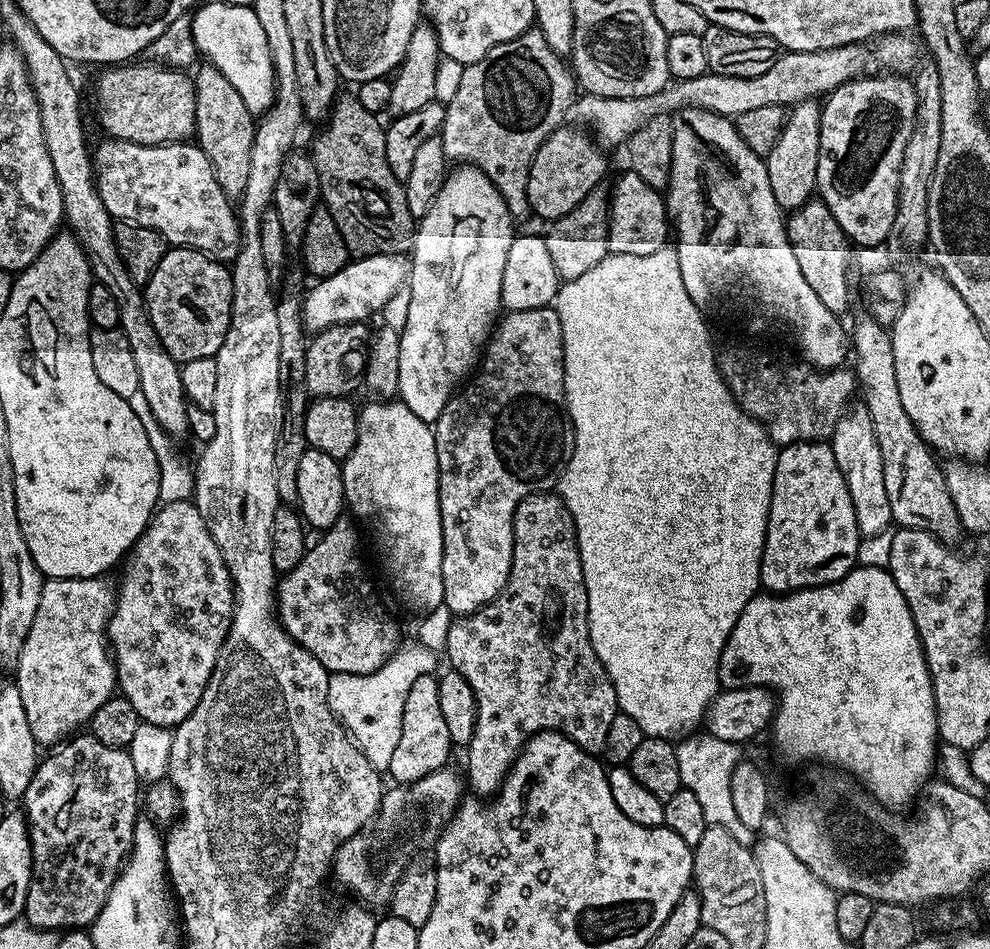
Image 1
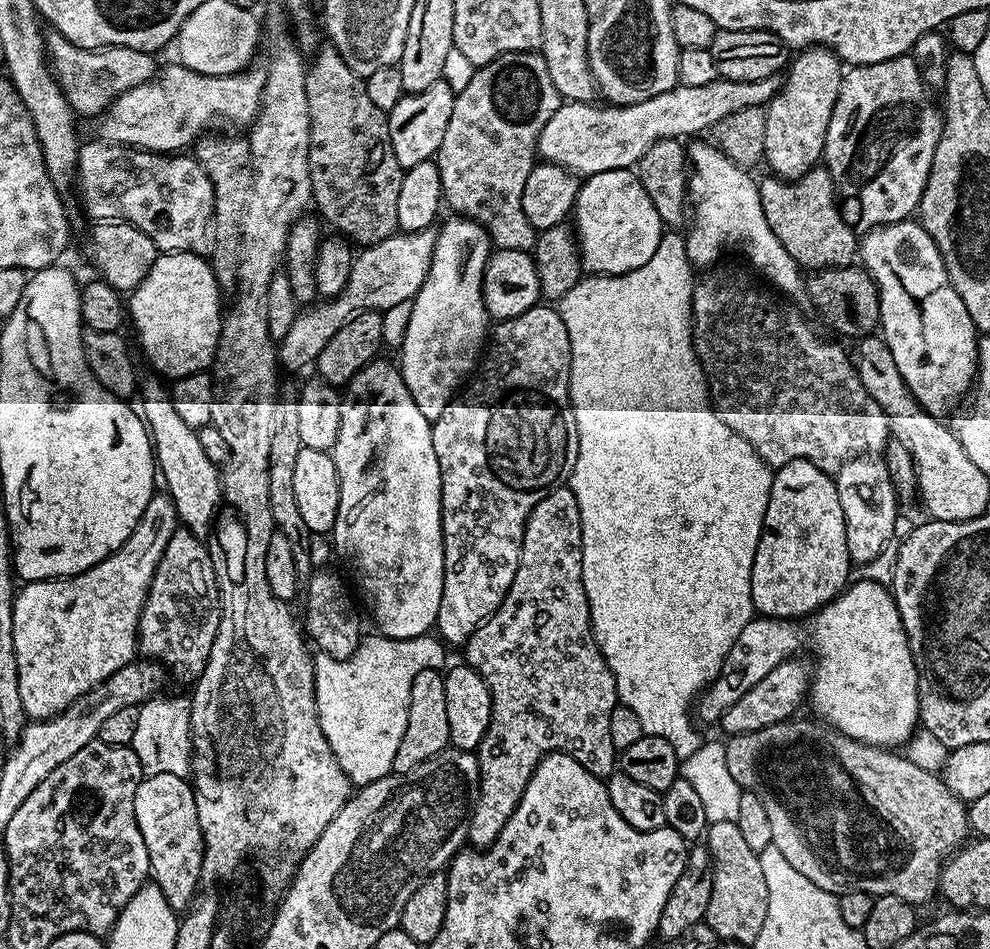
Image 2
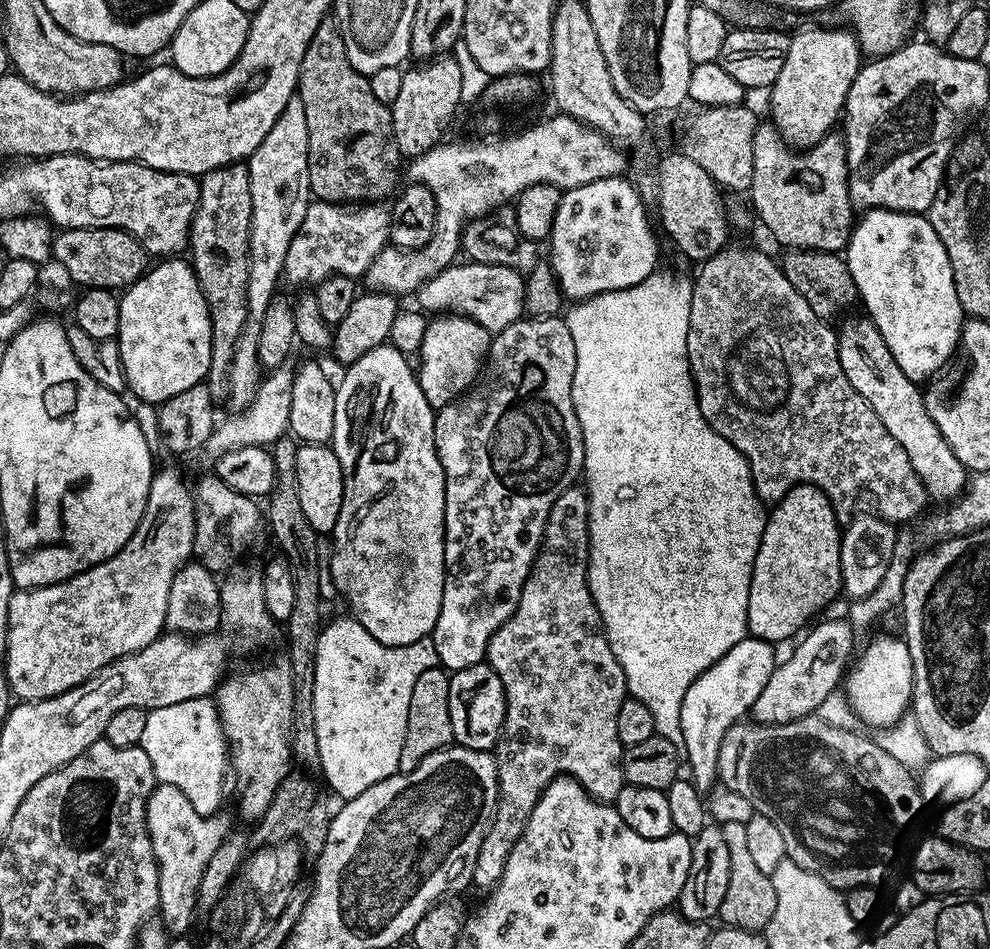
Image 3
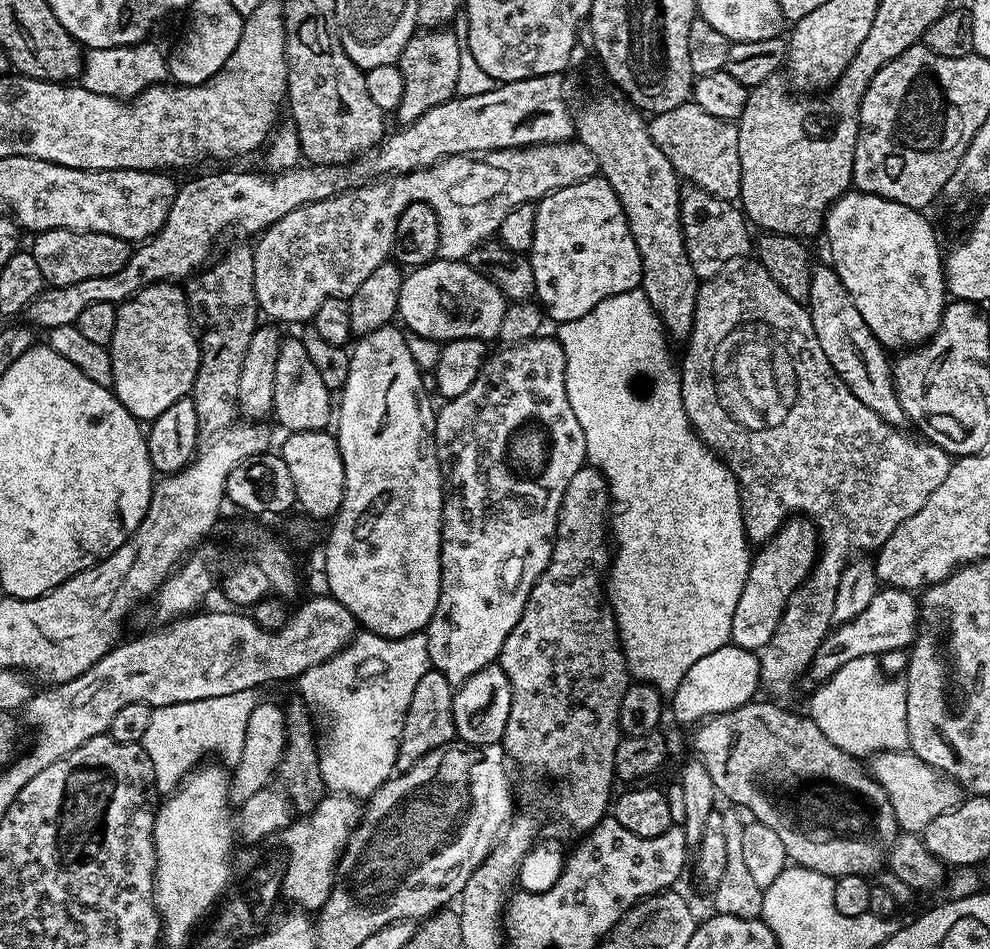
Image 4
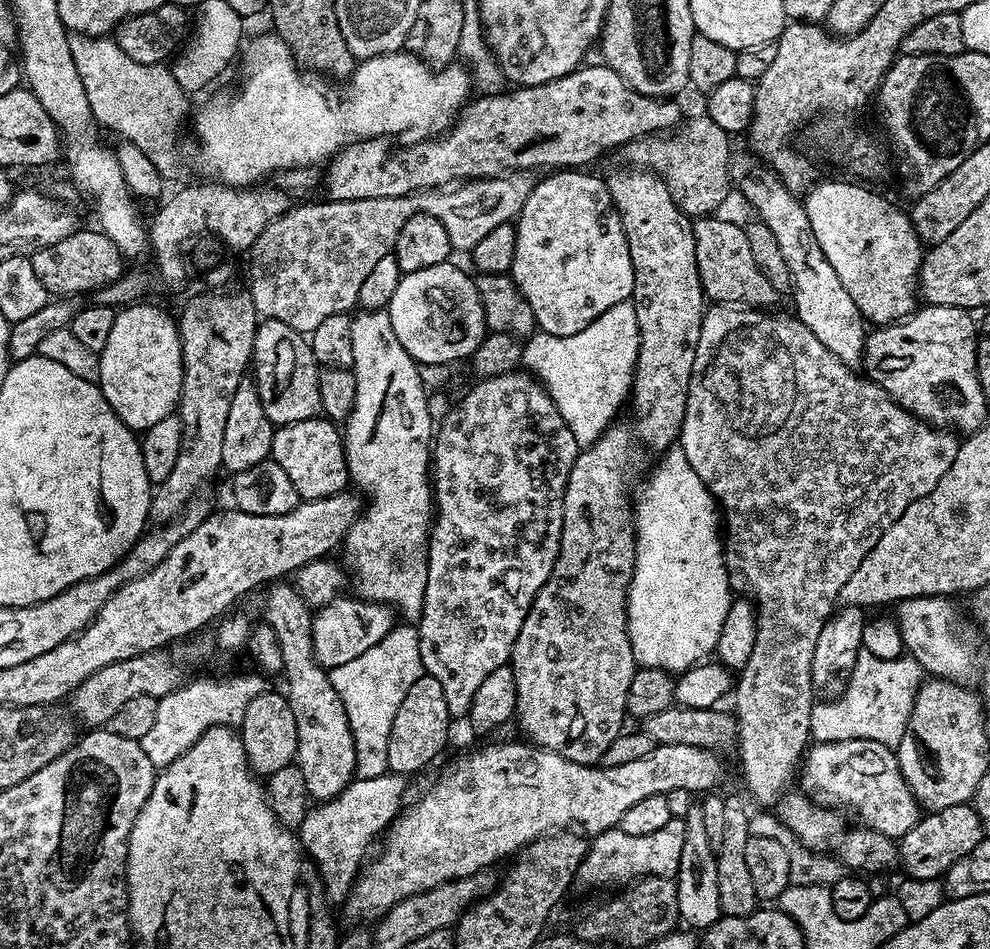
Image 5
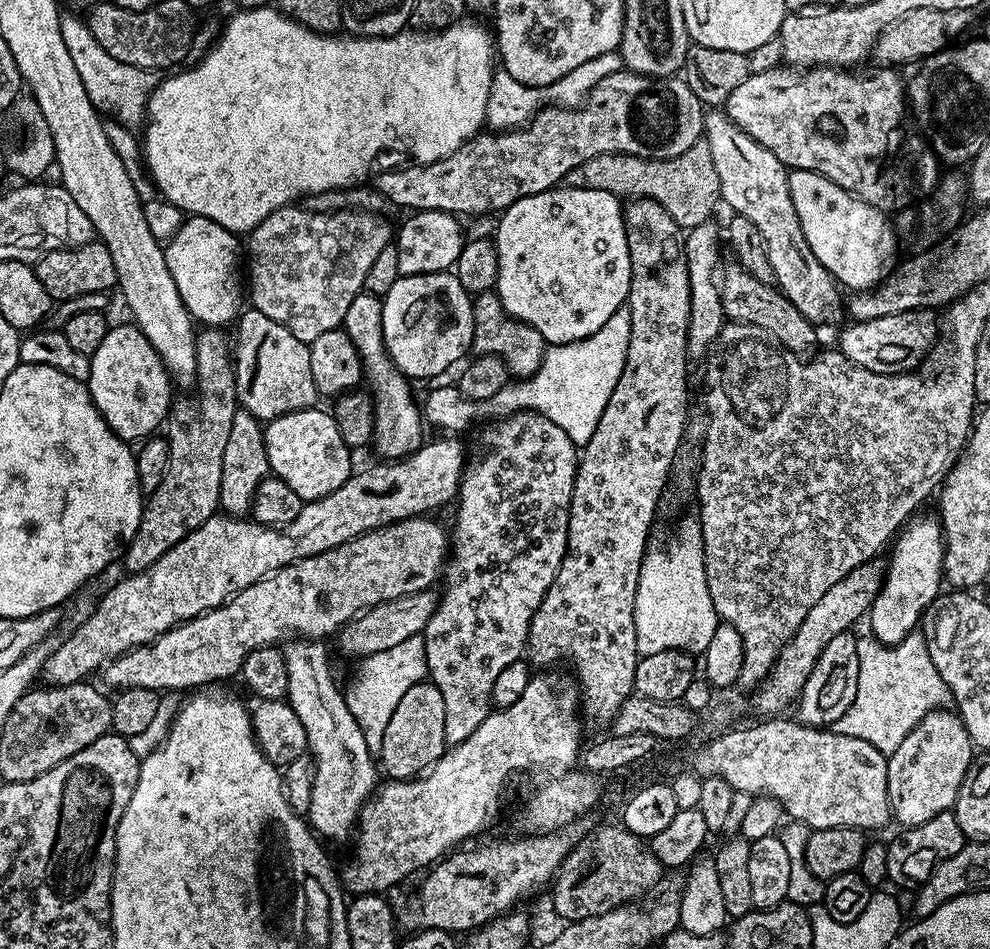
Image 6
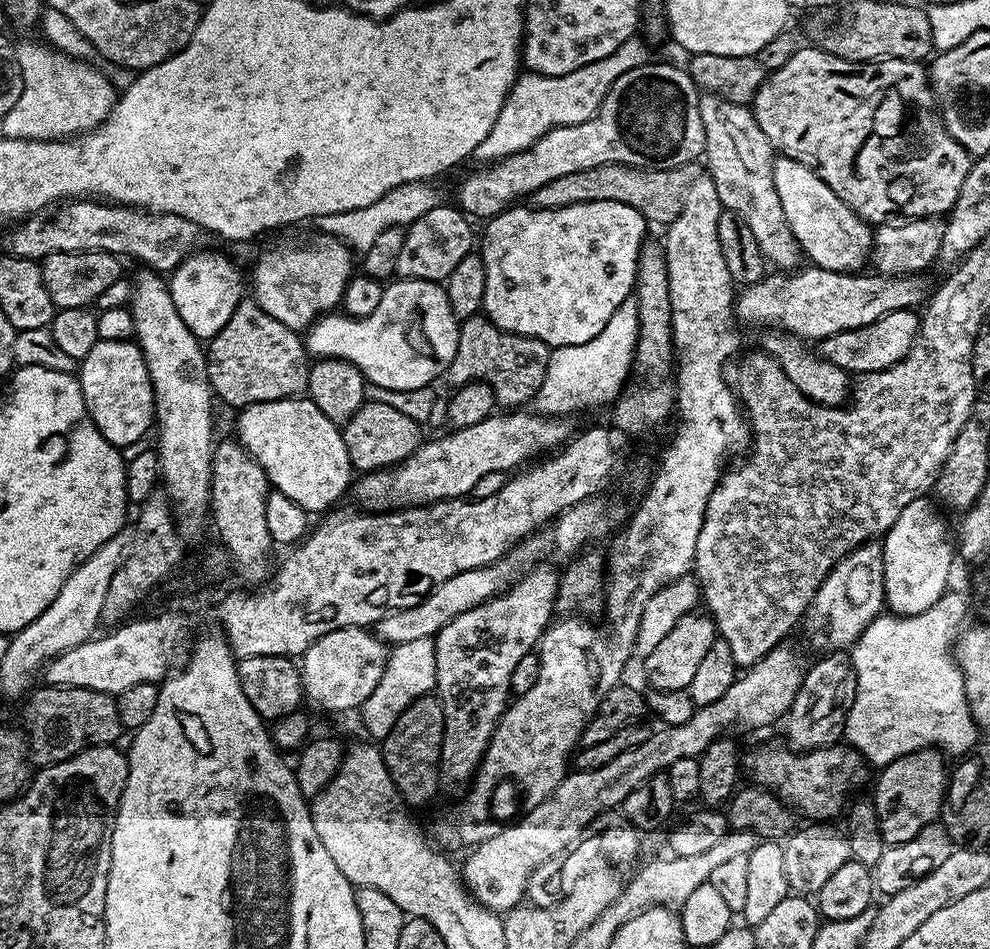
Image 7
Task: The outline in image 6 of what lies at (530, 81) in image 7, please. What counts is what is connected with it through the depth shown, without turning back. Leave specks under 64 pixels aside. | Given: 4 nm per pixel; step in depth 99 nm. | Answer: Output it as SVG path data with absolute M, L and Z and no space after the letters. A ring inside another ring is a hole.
M619 51L598 54L598 58L590 58L590 62L582 62L570 74L562 74L558 82L545 88L526 86L518 82L518 78L510 78L510 74L503 70L493 71L490 82L490 94L486 98L485 125L494 132L506 132L514 128L523 128L541 108L579 108L591 96L594 86L602 82L610 74L621 71L622 61Z

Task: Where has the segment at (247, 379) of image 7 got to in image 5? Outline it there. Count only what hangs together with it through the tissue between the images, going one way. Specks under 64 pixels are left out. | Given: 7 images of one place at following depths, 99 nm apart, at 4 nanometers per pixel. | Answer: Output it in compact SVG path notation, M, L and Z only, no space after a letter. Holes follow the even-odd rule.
M261 319L256 325L252 351L256 389L262 398L262 410L273 426L283 426L313 419L320 412L318 382L320 368L305 333L292 329L285 322Z

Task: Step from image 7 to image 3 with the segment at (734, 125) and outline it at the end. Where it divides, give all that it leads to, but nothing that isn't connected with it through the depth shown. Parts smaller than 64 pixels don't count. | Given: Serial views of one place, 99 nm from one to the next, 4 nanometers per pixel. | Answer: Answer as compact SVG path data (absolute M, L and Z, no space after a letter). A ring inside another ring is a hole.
M867 315L852 316L844 329L839 329L836 338L836 349L842 370L846 378L850 378L850 386L878 414L878 422L890 430L894 442L906 450L906 458L910 458L910 466L914 466L914 474L922 482L925 493L936 500L952 502L963 493L970 473L958 458L954 458L954 450L942 438L938 426L924 405L925 393L919 392L917 381L902 374L902 366L894 362L894 354L886 346L882 334L873 326Z

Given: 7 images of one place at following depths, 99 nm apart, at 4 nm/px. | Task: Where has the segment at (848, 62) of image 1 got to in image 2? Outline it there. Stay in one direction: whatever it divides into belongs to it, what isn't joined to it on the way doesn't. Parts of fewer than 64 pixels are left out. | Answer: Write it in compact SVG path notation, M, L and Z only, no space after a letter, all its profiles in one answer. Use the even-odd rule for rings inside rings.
M779 75L754 82L718 78L710 82L710 86L682 86L677 83L676 87L666 90L666 94L656 94L646 102L633 104L605 106L600 102L583 104L570 100L561 103L554 117L546 122L539 135L537 153L547 163L567 168L580 178L602 174L606 170L632 168L639 165L642 154L646 154L646 150L659 140L684 136L696 138L722 122L722 118L738 114L738 110L764 108L776 95L781 83Z

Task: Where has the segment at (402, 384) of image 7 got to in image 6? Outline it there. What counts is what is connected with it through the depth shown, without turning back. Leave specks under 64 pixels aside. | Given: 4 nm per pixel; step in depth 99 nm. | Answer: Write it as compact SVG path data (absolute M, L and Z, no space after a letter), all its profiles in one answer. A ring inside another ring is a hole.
M451 271L401 276L382 299L384 345L403 376L413 381L428 380L469 355L474 338L473 297Z

